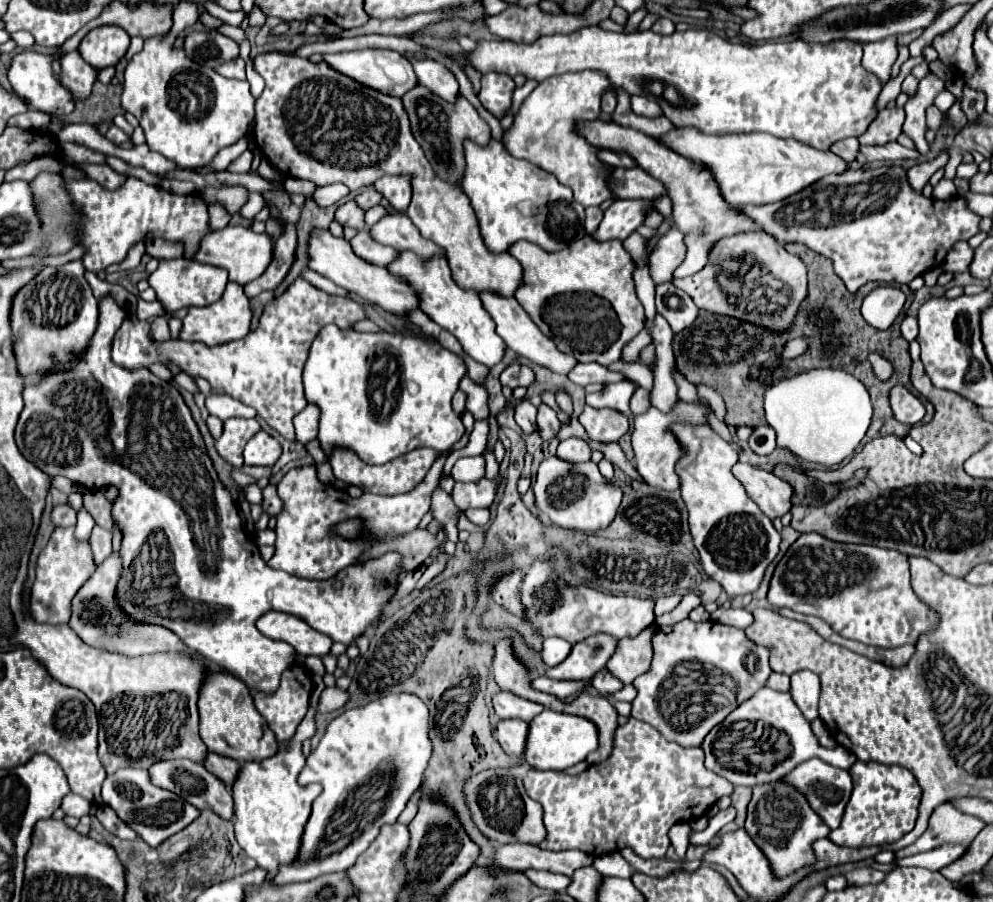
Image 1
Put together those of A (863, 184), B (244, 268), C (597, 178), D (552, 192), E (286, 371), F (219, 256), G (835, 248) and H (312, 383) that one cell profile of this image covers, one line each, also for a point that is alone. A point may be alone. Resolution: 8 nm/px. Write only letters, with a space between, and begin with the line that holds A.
A G
B F
C
D
E
H

